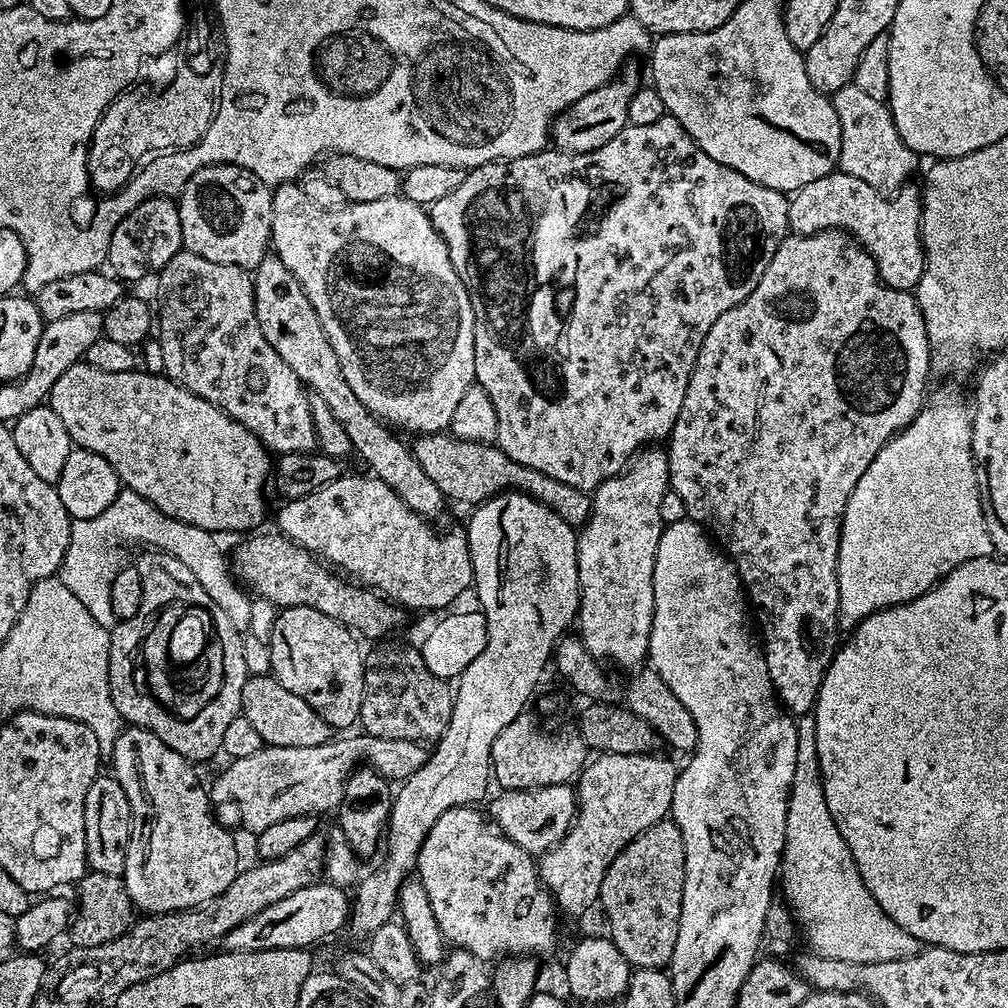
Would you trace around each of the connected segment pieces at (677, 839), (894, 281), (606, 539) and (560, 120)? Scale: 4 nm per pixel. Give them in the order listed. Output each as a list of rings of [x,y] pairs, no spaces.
[[[671,818],[660,820],[627,844],[610,862],[606,878],[602,878],[598,904],[608,915],[607,935],[633,969],[664,970],[674,958],[682,914],[684,838]]]
[[[839,170],[791,193],[788,227],[795,235],[839,230],[849,233],[874,258],[880,280],[891,288],[911,289],[924,273],[924,241],[920,238],[922,192],[909,182],[889,198],[866,182]]]
[[[648,446],[636,453],[623,472],[611,476],[591,493],[592,513],[587,524],[579,529],[576,542],[580,583],[578,636],[592,656],[609,665],[612,663],[620,668],[636,670],[643,665],[640,663],[648,660],[650,630],[654,618],[654,558],[658,554],[658,542],[666,527],[660,511],[662,498],[668,491],[667,451],[660,446]]]
[[[617,72],[611,80],[590,90],[590,94],[578,98],[578,102],[574,102],[565,112],[557,114],[550,129],[551,143],[561,152],[593,152],[606,146],[610,138],[628,127],[627,111],[630,108],[630,100],[634,98],[641,84],[642,80],[636,72]]]

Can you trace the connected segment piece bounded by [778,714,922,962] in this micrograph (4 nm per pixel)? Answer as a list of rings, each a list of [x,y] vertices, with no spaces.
[[[809,714],[799,717],[799,719],[796,720],[796,733],[798,734],[798,754],[795,756],[794,782],[790,786],[790,794],[788,795],[786,838],[784,839],[784,854],[780,862],[778,880],[781,885],[784,883],[784,896],[788,899],[784,900],[791,911],[793,921],[798,925],[799,931],[801,928],[801,930],[804,931],[805,938],[808,939],[807,947],[818,956],[839,958],[842,962],[894,962],[898,958],[910,958],[914,954],[918,954],[922,947],[920,941],[914,938],[914,934],[906,934],[906,930],[902,930],[902,926],[898,926],[898,922],[894,922],[894,918],[890,918],[890,914],[886,914],[886,910],[882,910],[882,908],[878,906],[878,902],[874,902],[874,894],[870,894],[870,890],[866,890],[866,882],[862,882],[862,874],[858,874],[858,866],[850,854],[850,846],[846,846],[846,842],[834,822],[834,818],[830,814],[830,806],[826,806],[826,794],[824,793],[824,783],[822,782],[820,763],[818,762],[815,715]]]

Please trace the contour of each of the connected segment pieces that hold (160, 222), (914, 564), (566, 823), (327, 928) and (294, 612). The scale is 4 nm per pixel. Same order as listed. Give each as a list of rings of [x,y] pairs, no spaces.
[[[151,196],[118,222],[110,238],[106,264],[111,275],[124,282],[152,278],[162,271],[170,258],[182,251],[183,243],[179,203],[171,196]]]
[[[940,392],[933,400],[931,397],[927,406],[921,408],[919,414],[912,419],[912,423],[906,425],[893,440],[886,442],[886,446],[882,446],[882,450],[878,450],[874,462],[870,462],[870,466],[866,466],[866,474],[862,474],[862,478],[858,478],[858,486],[854,486],[854,494],[850,494],[850,498],[846,502],[844,521],[840,531],[840,545],[838,546],[838,598],[840,599],[841,629],[855,629],[856,625],[878,610],[893,608],[896,604],[905,604],[926,594],[942,577],[950,574],[950,570],[954,570],[962,562],[970,562],[974,558],[983,556],[992,556],[993,552],[990,530],[986,530],[986,518],[980,505],[980,477],[976,471],[976,460],[972,456],[972,414],[969,405],[964,405],[958,397],[952,396],[948,392]]]
[[[571,783],[555,784],[545,788],[504,790],[501,796],[491,797],[492,805],[486,808],[493,824],[522,850],[533,854],[549,852],[572,827],[578,811],[578,792]]]
[[[317,882],[302,890],[294,890],[294,894],[286,894],[282,902],[266,906],[262,914],[254,914],[254,918],[242,922],[242,926],[234,926],[230,934],[219,940],[219,947],[225,952],[257,952],[279,948],[311,949],[311,944],[342,931],[349,923],[353,901],[344,891],[341,885],[331,882]]]
[[[294,606],[293,608],[285,608],[279,613],[280,617],[272,624],[272,645],[268,648],[268,656],[272,659],[271,675],[275,676],[276,681],[281,684],[286,690],[290,690],[294,694],[298,694],[298,698],[302,698],[305,702],[318,713],[321,718],[327,722],[334,730],[346,728],[348,730],[351,724],[355,725],[360,718],[360,707],[362,706],[362,698],[364,697],[364,662],[366,659],[365,653],[360,653],[361,641],[354,635],[352,629],[347,628],[345,624],[339,624],[334,618],[330,618],[326,614],[322,614],[322,610],[314,610],[310,606]]]

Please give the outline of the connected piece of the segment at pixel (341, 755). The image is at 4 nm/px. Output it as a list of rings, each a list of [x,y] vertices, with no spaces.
[[[365,732],[348,735],[352,734],[322,746],[265,745],[247,758],[232,760],[209,785],[209,799],[216,804],[234,802],[238,806],[241,824],[251,834],[259,834],[286,818],[322,816],[324,812],[335,811],[344,797],[349,777],[362,763],[374,767],[390,782],[403,782],[410,774],[421,770],[430,757],[423,743],[378,738]]]

